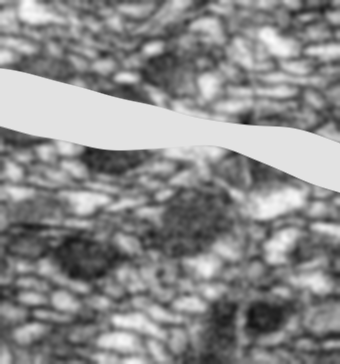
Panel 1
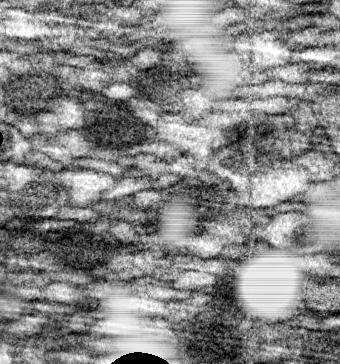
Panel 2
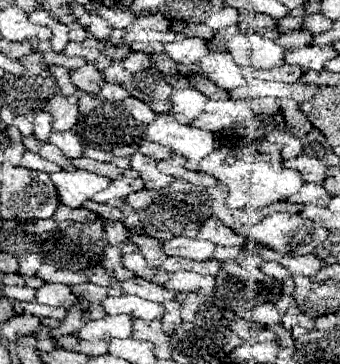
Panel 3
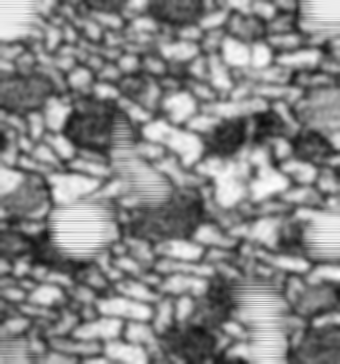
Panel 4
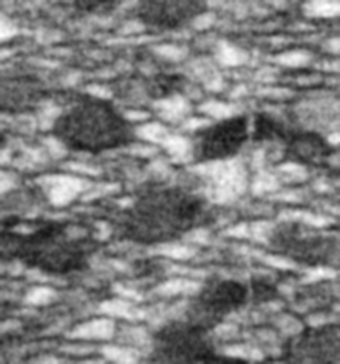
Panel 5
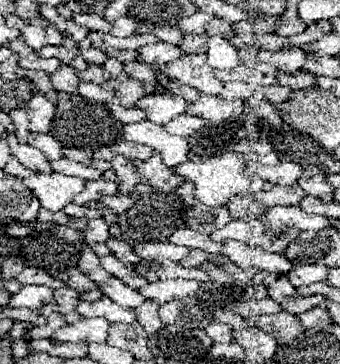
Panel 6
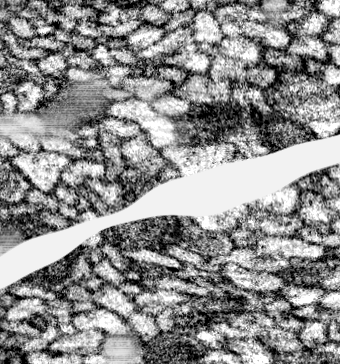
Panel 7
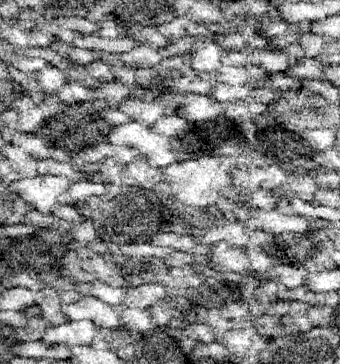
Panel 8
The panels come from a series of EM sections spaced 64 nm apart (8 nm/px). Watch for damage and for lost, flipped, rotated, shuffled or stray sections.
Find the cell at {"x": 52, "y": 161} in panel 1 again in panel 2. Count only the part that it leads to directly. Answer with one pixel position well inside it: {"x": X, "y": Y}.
{"x": 47, "y": 122}

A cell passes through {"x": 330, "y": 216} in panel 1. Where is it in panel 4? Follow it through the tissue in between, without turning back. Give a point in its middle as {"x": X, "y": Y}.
{"x": 309, "y": 196}

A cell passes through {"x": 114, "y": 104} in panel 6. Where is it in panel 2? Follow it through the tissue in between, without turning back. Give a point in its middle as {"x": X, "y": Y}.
{"x": 148, "y": 112}

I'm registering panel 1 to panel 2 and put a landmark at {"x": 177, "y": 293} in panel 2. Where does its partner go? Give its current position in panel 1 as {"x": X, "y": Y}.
{"x": 170, "y": 318}

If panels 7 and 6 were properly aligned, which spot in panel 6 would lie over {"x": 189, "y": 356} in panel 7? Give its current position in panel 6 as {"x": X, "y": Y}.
{"x": 187, "y": 350}

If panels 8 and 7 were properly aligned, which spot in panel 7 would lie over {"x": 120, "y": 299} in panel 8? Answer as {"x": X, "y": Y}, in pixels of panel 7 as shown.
{"x": 122, "y": 307}

